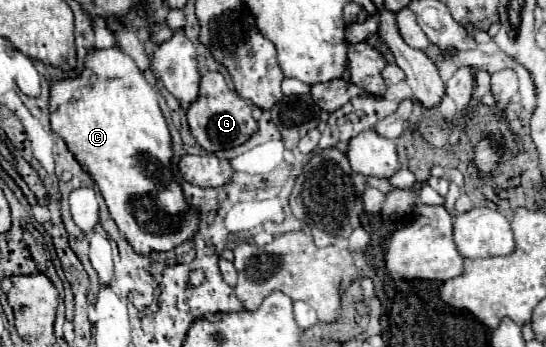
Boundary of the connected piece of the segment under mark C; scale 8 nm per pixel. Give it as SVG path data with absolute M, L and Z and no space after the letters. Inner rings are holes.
M121 49L89 51L85 71L79 79L65 79L51 85L51 129L67 143L79 165L91 175L103 195L119 233L129 241L135 253L149 255L175 249L191 239L191 229L197 229L201 213L191 207L181 185L171 173L173 143L167 121L159 109L157 91L145 81L135 61Z

